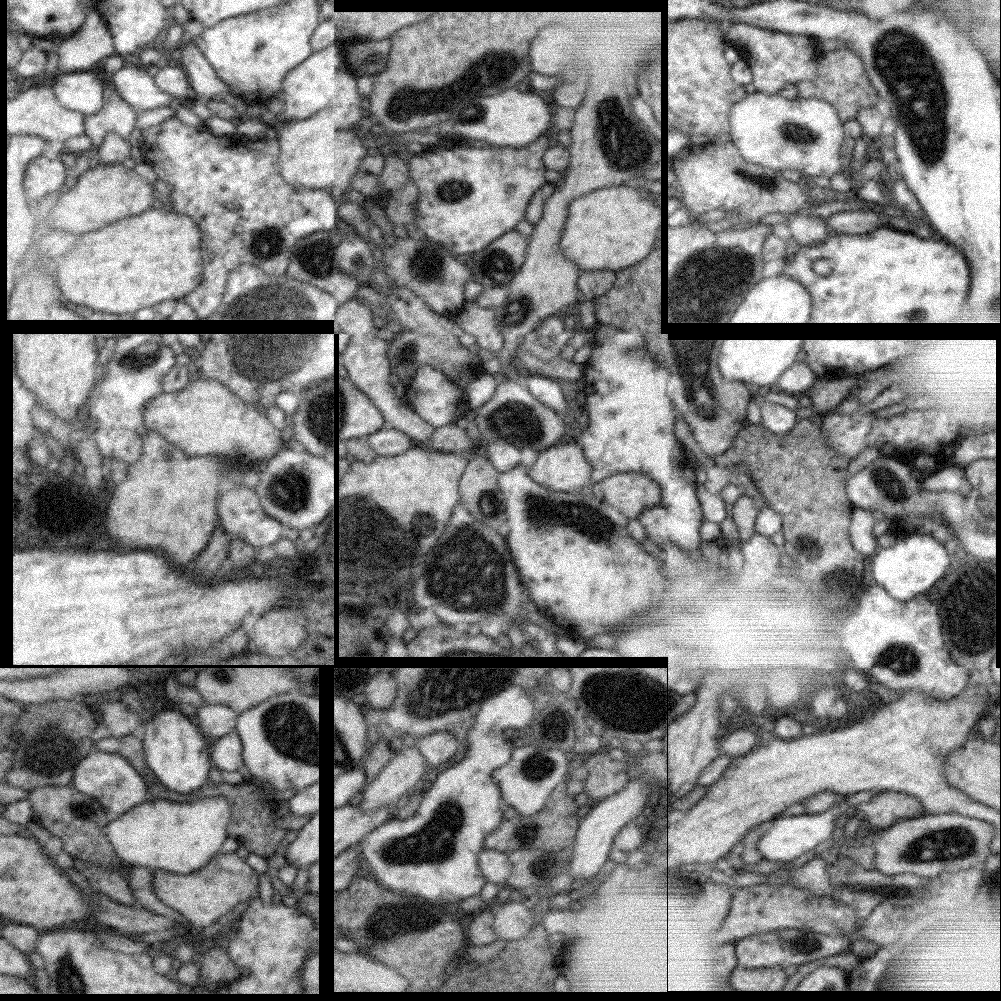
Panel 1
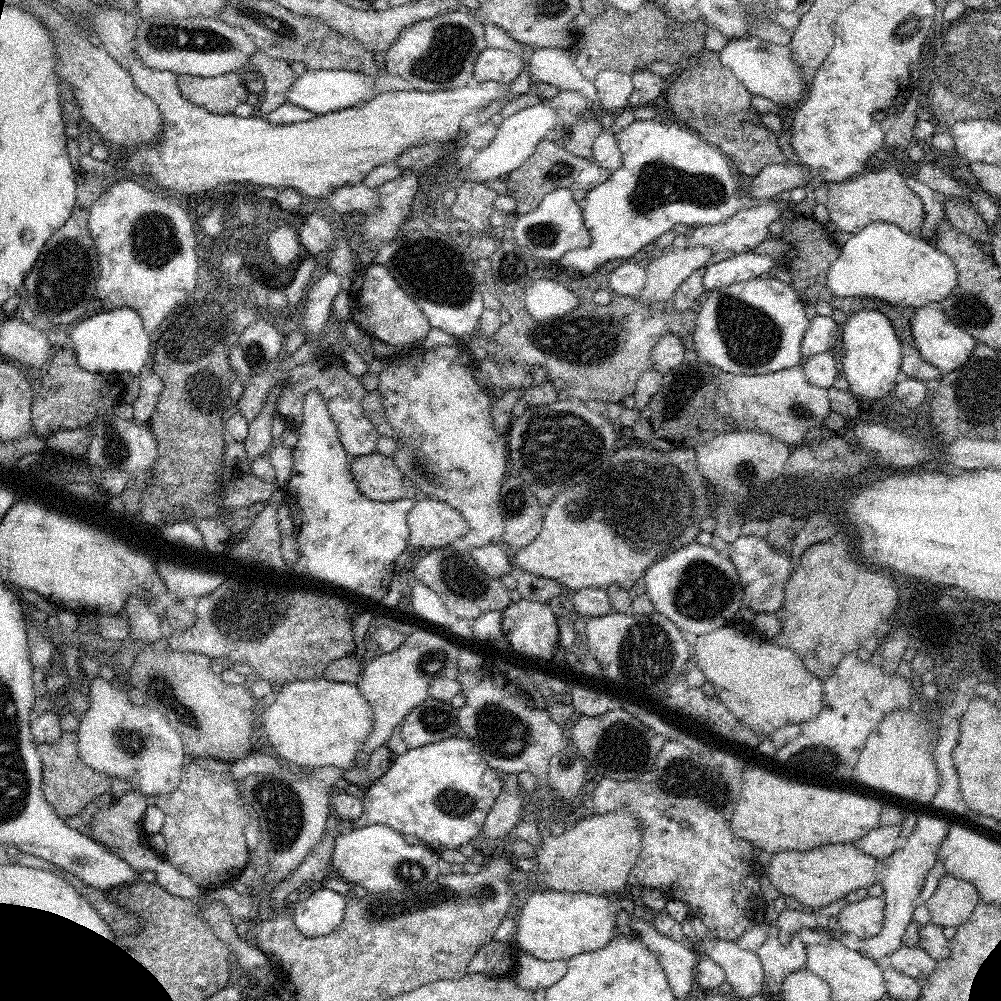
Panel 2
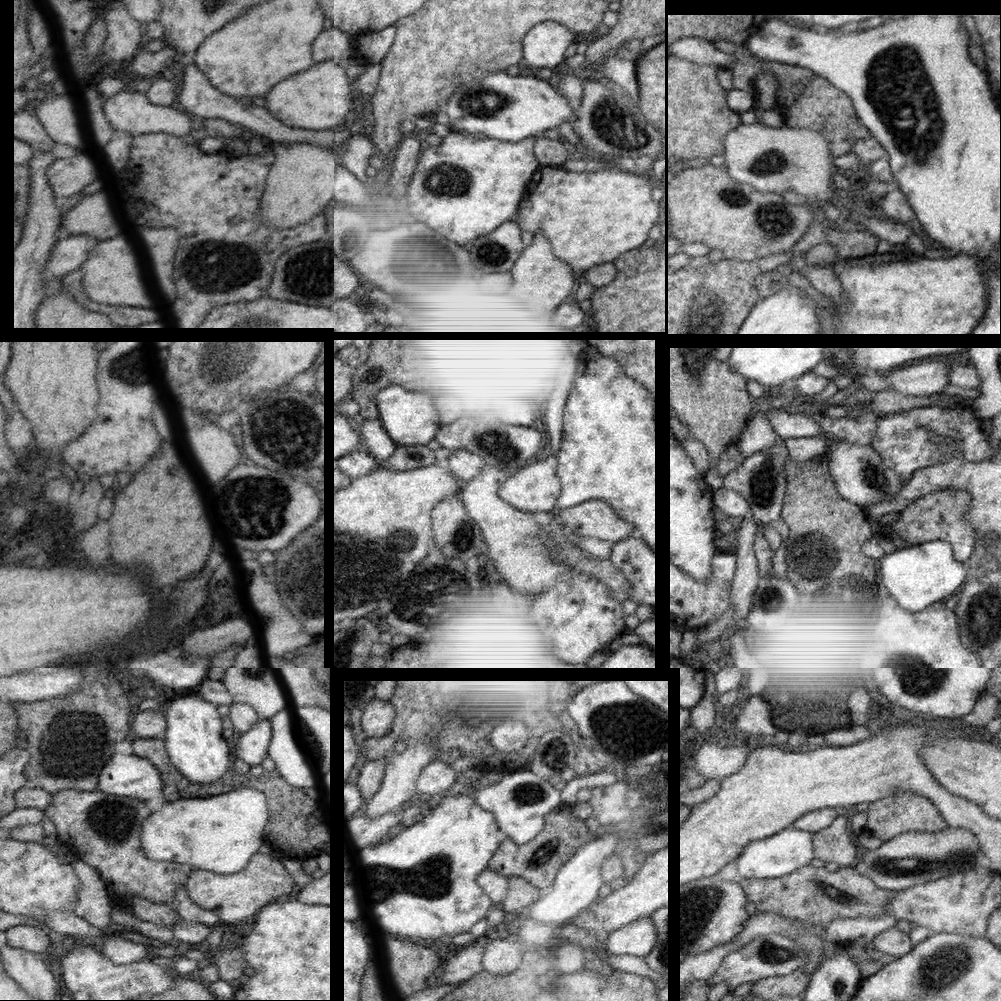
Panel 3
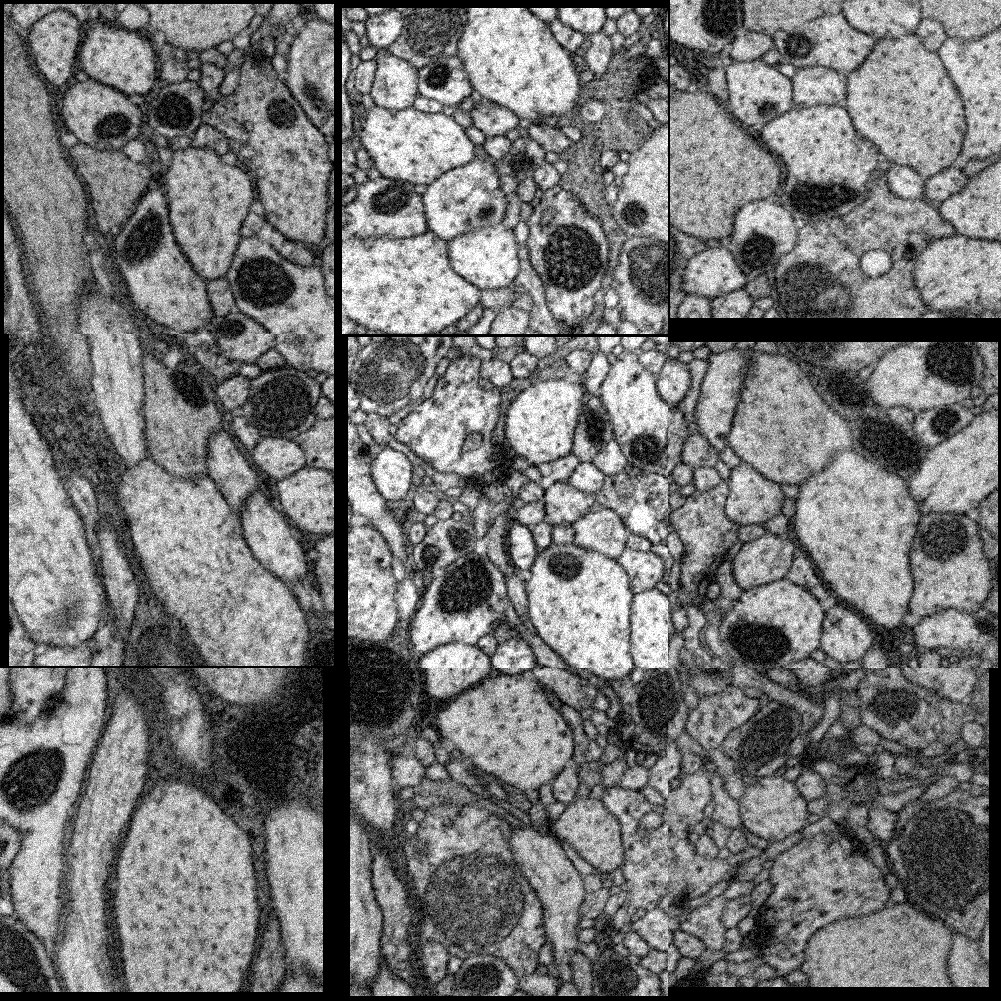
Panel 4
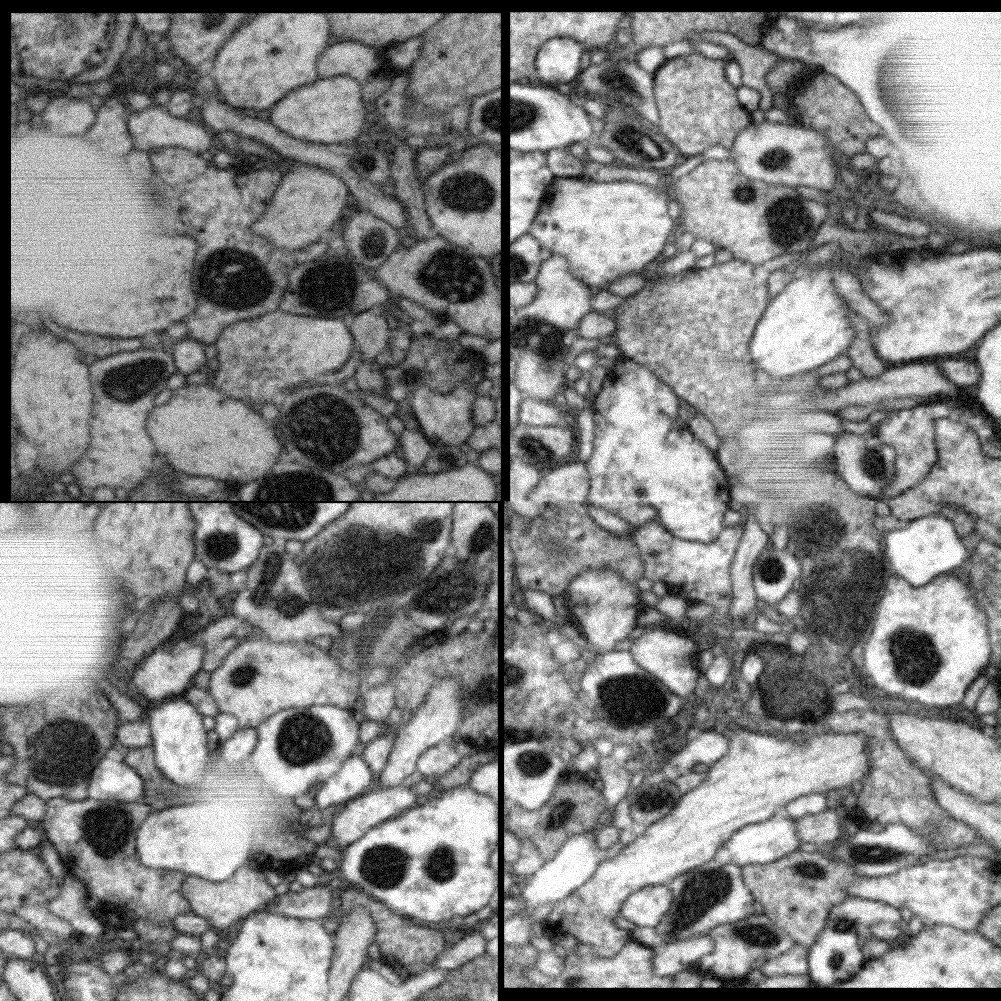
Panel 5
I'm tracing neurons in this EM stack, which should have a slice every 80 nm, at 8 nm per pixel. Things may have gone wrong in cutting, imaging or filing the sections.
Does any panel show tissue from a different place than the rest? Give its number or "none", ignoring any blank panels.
4

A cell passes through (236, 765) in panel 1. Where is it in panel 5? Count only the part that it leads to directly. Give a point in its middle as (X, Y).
(242, 746)

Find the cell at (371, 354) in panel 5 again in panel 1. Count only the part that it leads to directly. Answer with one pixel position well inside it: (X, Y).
(355, 319)

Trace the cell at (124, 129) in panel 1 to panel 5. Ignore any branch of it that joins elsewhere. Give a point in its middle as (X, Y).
(111, 135)

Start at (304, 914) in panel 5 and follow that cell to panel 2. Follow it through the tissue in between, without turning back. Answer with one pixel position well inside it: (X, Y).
(771, 178)

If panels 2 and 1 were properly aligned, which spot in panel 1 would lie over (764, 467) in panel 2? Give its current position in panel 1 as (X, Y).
(270, 618)

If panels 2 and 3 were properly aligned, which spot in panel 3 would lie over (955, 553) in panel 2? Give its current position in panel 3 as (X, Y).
(55, 595)

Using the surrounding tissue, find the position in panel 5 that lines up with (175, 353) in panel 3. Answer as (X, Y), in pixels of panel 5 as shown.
(222, 348)

